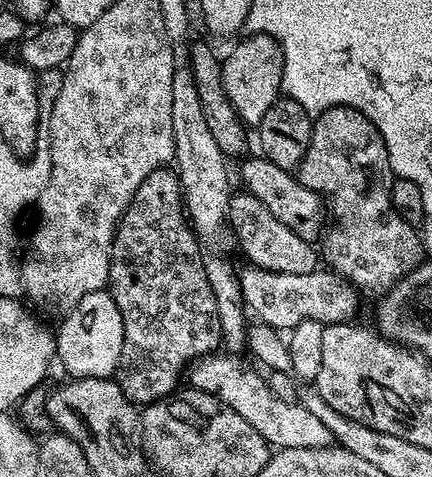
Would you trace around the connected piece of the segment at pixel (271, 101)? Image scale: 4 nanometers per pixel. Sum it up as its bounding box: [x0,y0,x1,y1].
[223,34,284,125]

